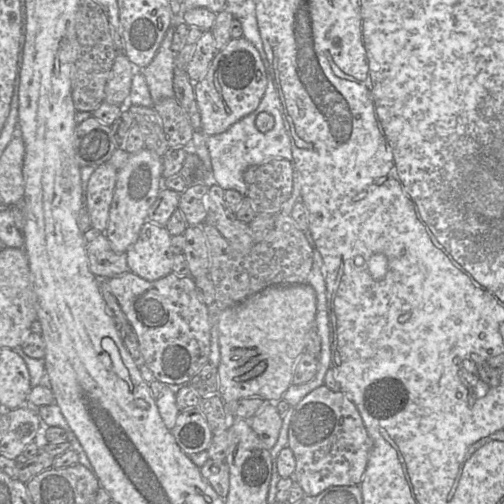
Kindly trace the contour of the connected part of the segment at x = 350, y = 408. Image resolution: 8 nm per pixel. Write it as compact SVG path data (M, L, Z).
M321 385L291 408L287 446L293 451L296 460L292 478L302 487L306 497L313 498L332 486L360 486L368 466L373 441L354 403L343 392L334 392Z

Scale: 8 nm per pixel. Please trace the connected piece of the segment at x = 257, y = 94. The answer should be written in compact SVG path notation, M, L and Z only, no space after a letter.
M245 37L232 38L218 50L204 78L194 82L201 115L201 132L214 136L227 131L259 106L268 88L269 78L258 50Z

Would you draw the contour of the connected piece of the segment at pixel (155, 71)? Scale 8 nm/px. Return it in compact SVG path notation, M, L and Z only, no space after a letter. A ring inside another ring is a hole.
M170 27L152 62L143 69L138 69L146 79L154 103L174 97L173 76L175 53L172 39L176 27Z

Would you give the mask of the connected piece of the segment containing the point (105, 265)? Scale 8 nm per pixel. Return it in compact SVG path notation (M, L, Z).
M90 227L84 233L91 272L99 279L119 277L129 272L126 252L115 252L106 236Z

